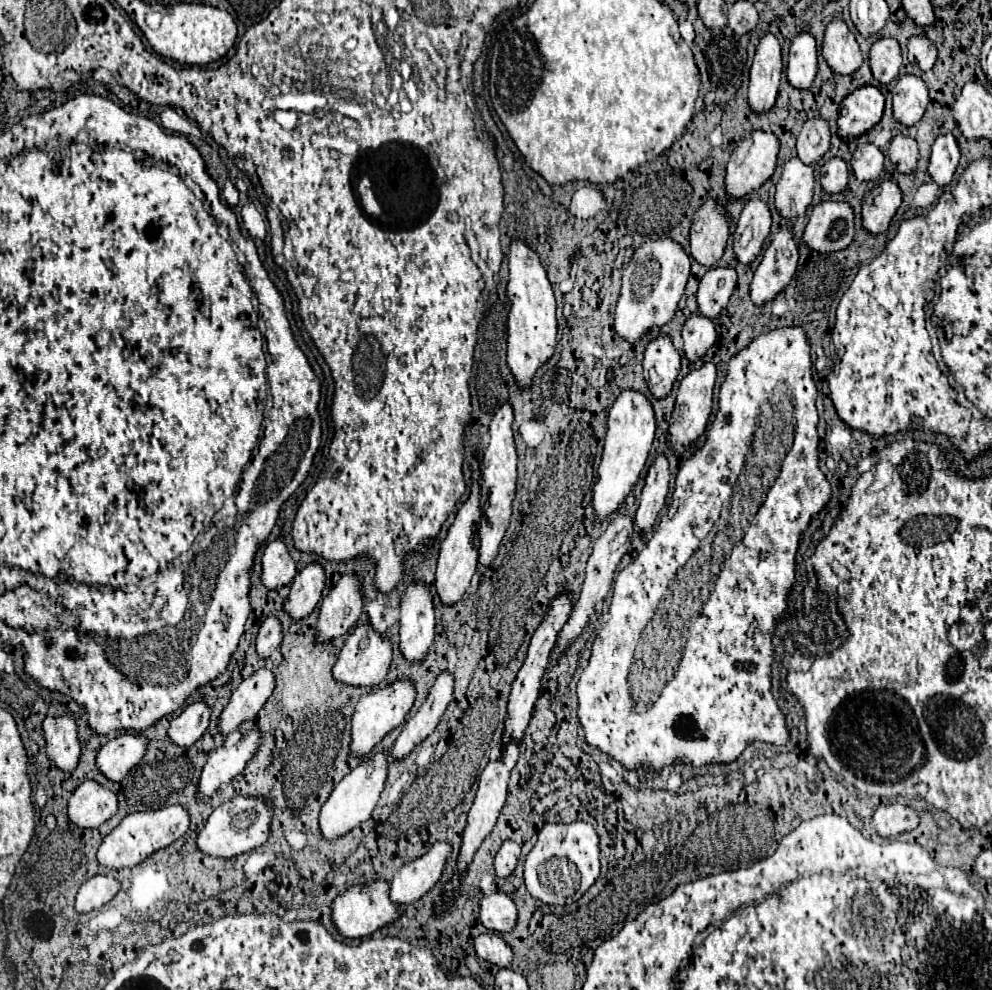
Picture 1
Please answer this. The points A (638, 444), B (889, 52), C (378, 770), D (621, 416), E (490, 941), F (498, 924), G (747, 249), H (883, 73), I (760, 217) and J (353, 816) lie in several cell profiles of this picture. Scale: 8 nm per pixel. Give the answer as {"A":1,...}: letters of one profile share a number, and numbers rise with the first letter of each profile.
{"A":1,"B":2,"C":3,"D":1,"E":4,"F":5,"G":6,"H":2,"I":6,"J":3}

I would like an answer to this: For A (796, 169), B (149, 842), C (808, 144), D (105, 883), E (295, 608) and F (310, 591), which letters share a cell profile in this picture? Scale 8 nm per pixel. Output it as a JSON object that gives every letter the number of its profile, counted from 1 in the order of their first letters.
{"A":1,"B":2,"C":3,"D":4,"E":5,"F":5}

